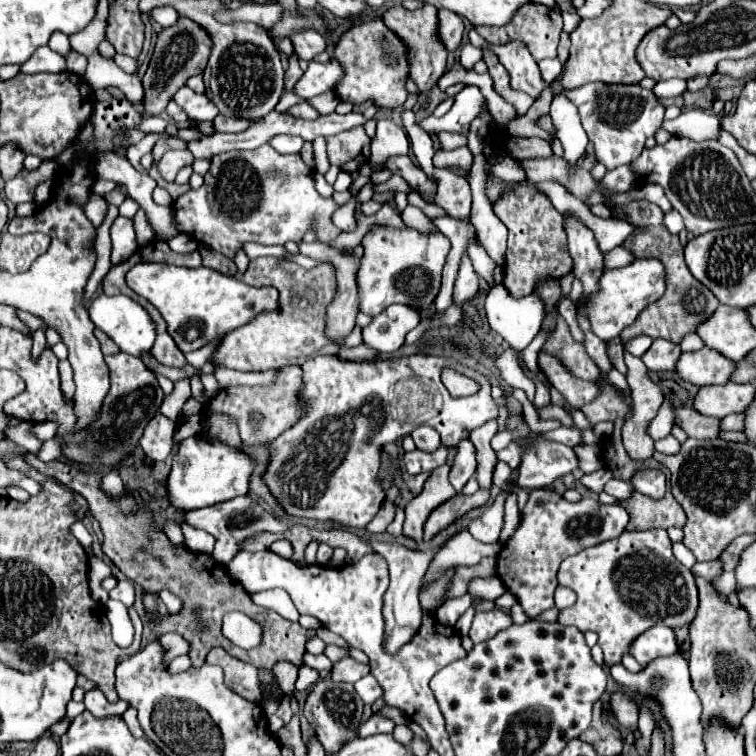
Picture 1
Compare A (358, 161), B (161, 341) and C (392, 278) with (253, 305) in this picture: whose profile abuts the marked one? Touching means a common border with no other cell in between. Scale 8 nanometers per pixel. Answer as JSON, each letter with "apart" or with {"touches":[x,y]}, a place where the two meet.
{"A":"apart","B":{"touches":[165,324]},"C":"apart"}

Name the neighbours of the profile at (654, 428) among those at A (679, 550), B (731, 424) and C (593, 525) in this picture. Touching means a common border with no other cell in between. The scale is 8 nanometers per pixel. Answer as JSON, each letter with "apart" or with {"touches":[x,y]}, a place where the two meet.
{"A":"apart","B":"apart","C":"apart"}

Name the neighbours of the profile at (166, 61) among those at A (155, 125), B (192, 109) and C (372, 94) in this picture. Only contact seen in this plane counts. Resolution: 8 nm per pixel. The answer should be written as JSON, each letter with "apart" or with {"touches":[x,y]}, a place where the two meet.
{"A":{"touches":[154,114]},"B":{"touches":[176,91]},"C":"apart"}

